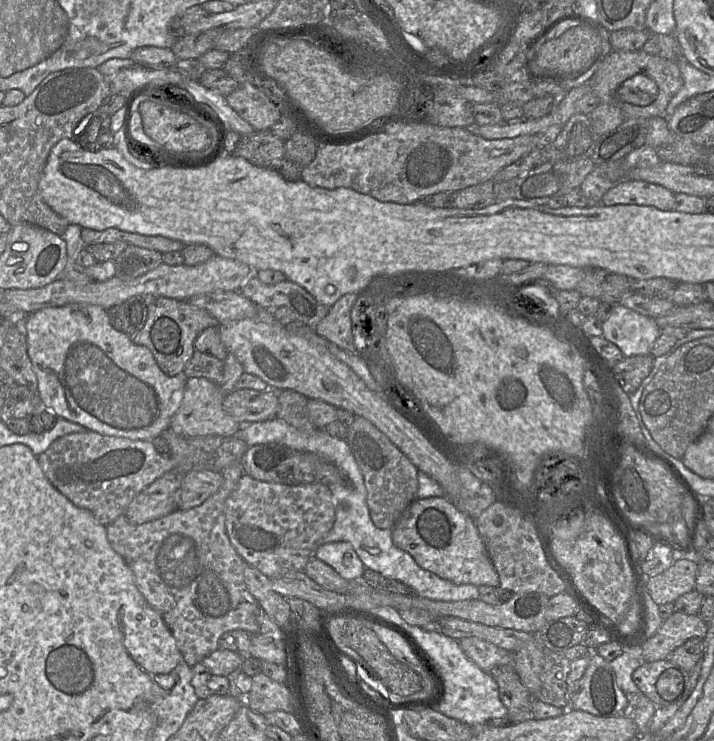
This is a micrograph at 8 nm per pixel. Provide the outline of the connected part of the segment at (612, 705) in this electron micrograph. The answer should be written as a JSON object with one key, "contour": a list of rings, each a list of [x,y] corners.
{"contour":[[[589,649],[589,654],[589,664],[573,686],[571,708],[603,717],[622,714],[627,696],[617,684],[609,661],[595,650]]]}

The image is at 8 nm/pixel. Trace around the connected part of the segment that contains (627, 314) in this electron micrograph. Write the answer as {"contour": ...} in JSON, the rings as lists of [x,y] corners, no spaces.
{"contour":[[[620,303],[614,306],[611,315],[608,319],[603,321],[602,336],[614,343],[621,350],[625,358],[650,354],[651,349],[660,334],[661,329],[655,319],[639,314]]]}

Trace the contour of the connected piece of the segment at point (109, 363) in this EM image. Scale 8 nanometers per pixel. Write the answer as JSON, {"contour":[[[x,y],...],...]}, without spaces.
{"contour":[[[68,304],[60,307],[47,307],[26,314],[25,337],[27,354],[37,379],[37,394],[40,398],[40,408],[48,409],[57,417],[80,424],[88,430],[96,431],[102,435],[125,437],[132,440],[151,441],[169,429],[171,419],[181,405],[187,377],[183,372],[173,377],[164,374],[148,348],[133,343],[128,335],[112,327],[107,311],[104,308],[91,304]]]}

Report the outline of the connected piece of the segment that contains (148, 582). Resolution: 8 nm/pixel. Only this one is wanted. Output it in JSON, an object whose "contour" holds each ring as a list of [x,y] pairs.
{"contour":[[[234,464],[222,473],[220,489],[199,506],[188,510],[176,510],[162,518],[142,524],[130,522],[121,515],[106,526],[107,539],[133,571],[138,590],[147,603],[160,613],[170,629],[185,662],[193,667],[219,649],[222,634],[233,630],[244,630],[250,634],[259,632],[260,606],[249,592],[244,571],[247,563],[231,545],[225,526],[224,505],[244,474],[241,464]]]}

